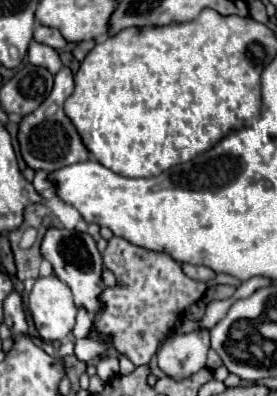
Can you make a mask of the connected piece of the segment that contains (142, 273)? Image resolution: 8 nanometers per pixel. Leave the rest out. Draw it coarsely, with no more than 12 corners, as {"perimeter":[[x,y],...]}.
{"perimeter":[[109,240],[95,334],[149,364],[185,308],[217,284],[169,254]]}

